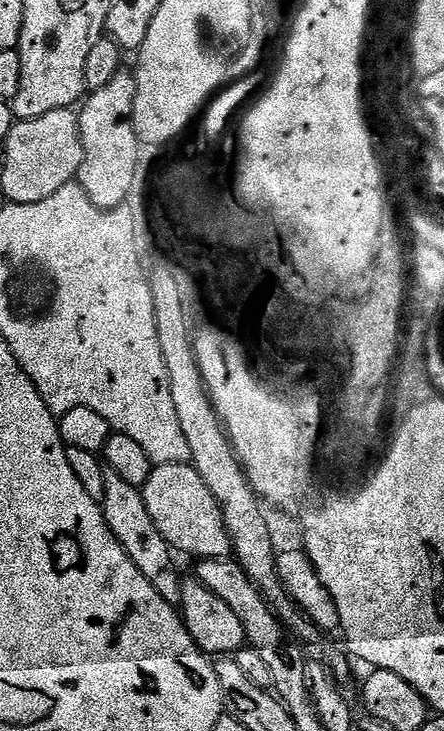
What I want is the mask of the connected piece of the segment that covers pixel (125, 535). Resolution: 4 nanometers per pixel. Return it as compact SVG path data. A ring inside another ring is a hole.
M110 467L104 469L104 481L106 494L102 507L114 538L118 538L122 550L126 550L134 566L142 570L142 578L146 578L146 582L150 582L150 586L154 586L154 590L162 594L164 601L173 606L179 605L182 594L182 575L180 576L179 570L176 569L175 558L177 557L174 555L174 549L166 542L166 538L162 538L158 526L154 526L154 518L150 518L150 510L146 510L143 491L130 486L130 482L118 478L118 474L114 474L114 470Z

